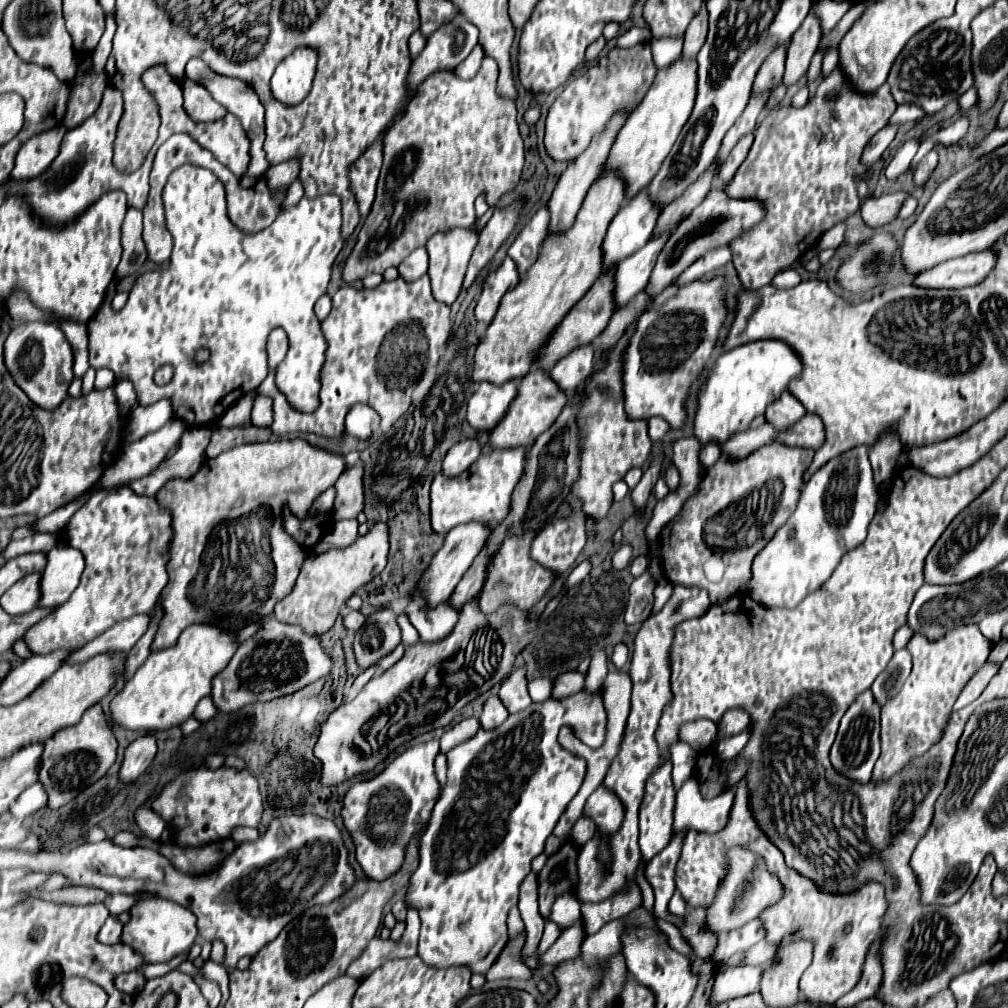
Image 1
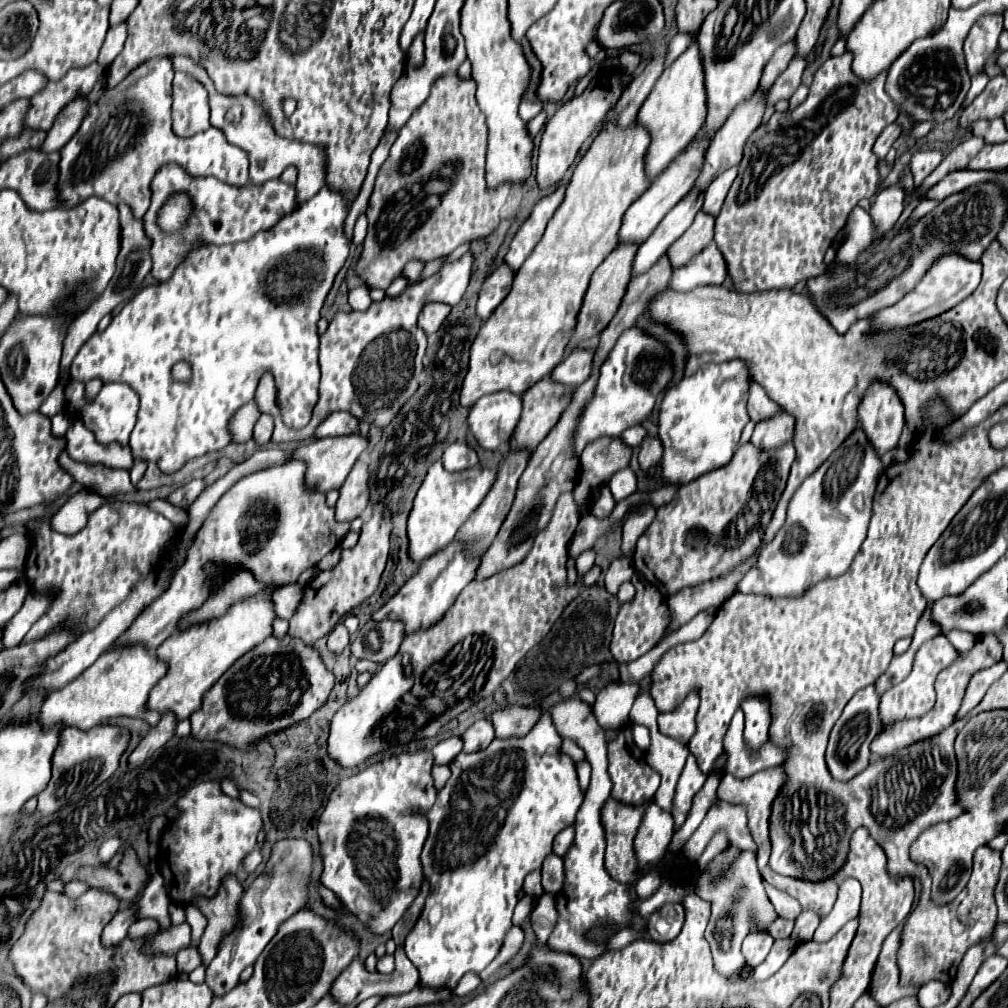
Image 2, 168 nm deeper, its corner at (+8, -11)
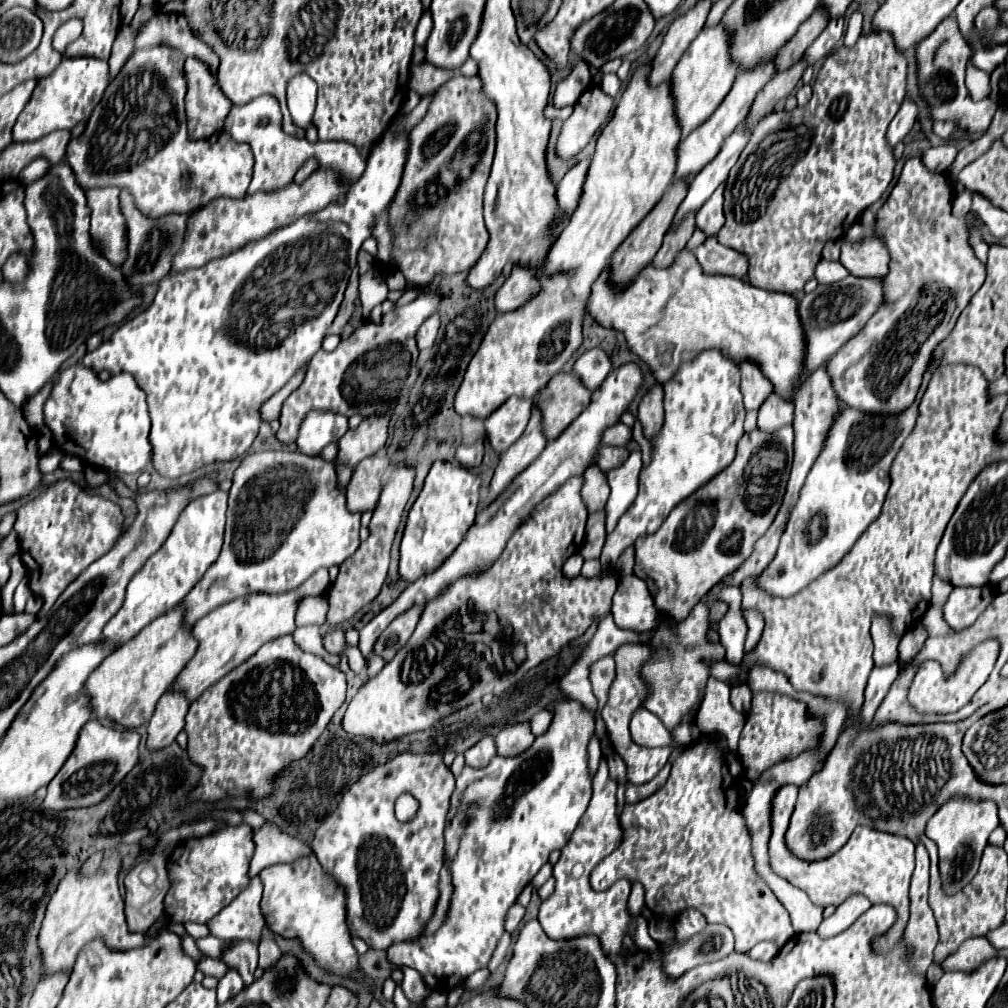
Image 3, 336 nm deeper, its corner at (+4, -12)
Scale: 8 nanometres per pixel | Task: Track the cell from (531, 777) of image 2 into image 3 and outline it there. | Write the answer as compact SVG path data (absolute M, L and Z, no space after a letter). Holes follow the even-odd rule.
M562 701L558 703L556 707L556 715L554 715L554 721L550 725L550 729L536 737L536 741L532 743L530 749L526 749L524 753L516 755L516 757L502 757L502 755L496 755L488 767L484 769L472 769L472 767L464 767L462 775L456 779L456 789L454 789L454 795L452 795L452 805L460 805L460 809L456 811L456 815L448 821L446 825L446 831L444 831L444 839L446 839L446 845L444 845L444 863L448 865L448 871L452 875L452 899L450 899L450 907L446 911L446 917L444 917L444 923L442 927L434 933L434 935L420 935L416 939L410 939L410 941L400 941L400 943L394 943L392 947L388 948L388 961L392 965L406 965L406 967L412 967L416 969L418 973L424 979L426 987L432 989L432 991L452 991L454 987L458 987L462 981L466 981L474 971L478 969L484 969L488 967L490 959L492 959L492 953L496 949L496 943L498 939L502 937L504 933L504 919L506 919L506 913L508 909L516 903L516 897L520 895L520 891L532 881L532 877L538 873L538 869L548 863L548 855L554 851L554 849L562 849L566 845L566 841L570 839L572 831L576 829L580 817L584 815L586 807L588 807L588 801L590 801L590 795L592 795L592 779L588 775L588 765L586 765L586 745L588 745L588 739L592 735L594 727L592 727L592 721L588 717L588 713L584 711L582 703L578 701Z

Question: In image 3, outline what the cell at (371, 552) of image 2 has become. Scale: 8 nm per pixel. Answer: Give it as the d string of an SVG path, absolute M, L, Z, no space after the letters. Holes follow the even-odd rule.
M396 467L388 485L382 489L380 501L374 509L374 515L372 515L372 521L370 521L370 527L368 527L370 537L364 543L360 543L356 553L350 555L340 565L340 573L328 589L328 613L326 613L326 623L324 623L326 629L336 627L338 623L354 617L364 605L368 605L380 593L380 587L386 579L386 571L388 571L388 563L390 563L390 549L392 549L400 519L402 519L402 511L404 511L406 501L412 493L412 481L414 481L412 469Z

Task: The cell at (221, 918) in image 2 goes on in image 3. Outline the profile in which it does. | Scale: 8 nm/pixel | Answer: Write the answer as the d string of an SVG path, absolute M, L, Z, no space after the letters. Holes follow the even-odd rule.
M234 939L222 951L222 961L242 973L244 985L250 985L254 981L254 969L258 965L258 945L258 941Z

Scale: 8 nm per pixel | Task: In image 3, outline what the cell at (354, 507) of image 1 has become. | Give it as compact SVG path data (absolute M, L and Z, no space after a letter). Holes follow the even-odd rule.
M372 455L356 465L352 479L346 487L346 503L350 513L372 511L380 497L382 473L388 465L388 459Z

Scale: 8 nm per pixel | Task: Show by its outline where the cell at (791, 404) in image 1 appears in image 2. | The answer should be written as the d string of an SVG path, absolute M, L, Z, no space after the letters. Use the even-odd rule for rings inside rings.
M752 382L752 384L750 384L750 392L748 392L748 416L750 416L750 420L752 420L752 422L766 420L766 418L774 416L778 410L780 410L780 406L774 404L774 402L768 398L766 390L764 390L760 384Z

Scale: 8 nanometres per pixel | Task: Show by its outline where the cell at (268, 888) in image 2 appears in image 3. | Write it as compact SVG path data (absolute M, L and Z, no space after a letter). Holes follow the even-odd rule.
M228 969L228 973L224 977L220 977L216 989L218 989L218 1001L224 1003L230 997L234 997L234 993L244 989L244 981L236 969Z

